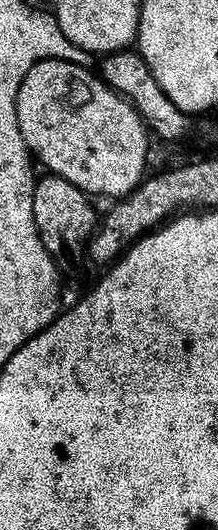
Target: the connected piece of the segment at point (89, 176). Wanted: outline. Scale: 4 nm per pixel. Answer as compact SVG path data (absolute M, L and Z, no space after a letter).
M61 56L59 58L43 58L42 61L33 64L33 66L30 68L30 72L26 72L26 76L24 77L24 79L22 80L22 84L18 88L18 96L16 97L16 115L18 116L18 128L22 132L22 140L25 142L26 145L28 145L29 155L31 155L33 159L38 160L38 162L40 158L41 164L45 166L43 168L45 171L51 172L53 174L57 174L59 178L65 178L66 180L70 180L70 184L74 184L77 188L79 188L79 190L84 191L84 193L89 196L95 196L95 194L101 194L102 197L108 198L107 200L123 199L125 194L131 192L135 188L135 186L140 185L140 183L143 182L146 177L146 171L144 171L144 169L146 169L148 166L148 138L150 139L150 131L145 126L142 116L135 109L135 107L132 106L132 104L128 101L128 99L126 99L118 91L109 87L107 83L104 82L103 78L99 73L94 72L94 74L91 74L91 72L88 71L86 67L79 66L78 63L72 61L76 61L76 60L69 60L67 57L64 56Z

